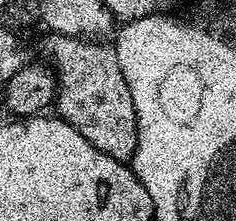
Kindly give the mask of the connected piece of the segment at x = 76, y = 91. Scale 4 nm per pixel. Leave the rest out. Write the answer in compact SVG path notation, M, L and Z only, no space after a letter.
M52 33L44 36L41 51L51 64L51 70L57 80L57 98L55 111L65 122L70 123L99 153L107 153L107 157L115 157L122 161L132 160L137 144L137 118L135 117L135 101L131 101L131 89L127 89L127 81L123 77L123 69L119 69L119 57L116 46L105 44L105 41L92 39L76 39L66 35Z

